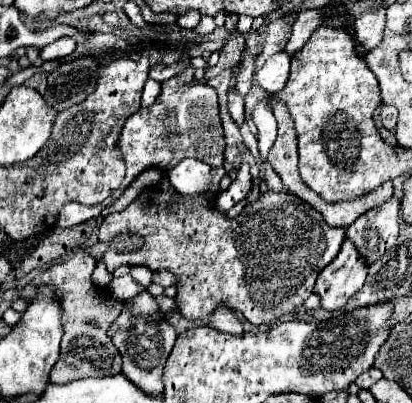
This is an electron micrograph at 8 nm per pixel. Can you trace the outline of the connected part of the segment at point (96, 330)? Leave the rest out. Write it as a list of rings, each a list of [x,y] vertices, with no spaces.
[[[76,252],[68,260],[52,264],[48,270],[44,270],[32,282],[28,282],[20,292],[20,298],[24,298],[26,302],[32,302],[38,286],[48,284],[56,290],[56,296],[60,300],[64,338],[62,338],[60,360],[56,362],[50,374],[52,384],[66,384],[66,382],[86,378],[86,376],[110,376],[110,374],[120,372],[122,358],[116,346],[112,344],[110,336],[106,334],[106,330],[122,312],[124,302],[112,298],[110,292],[94,286],[90,280],[92,270],[94,270],[94,258],[86,252]]]

